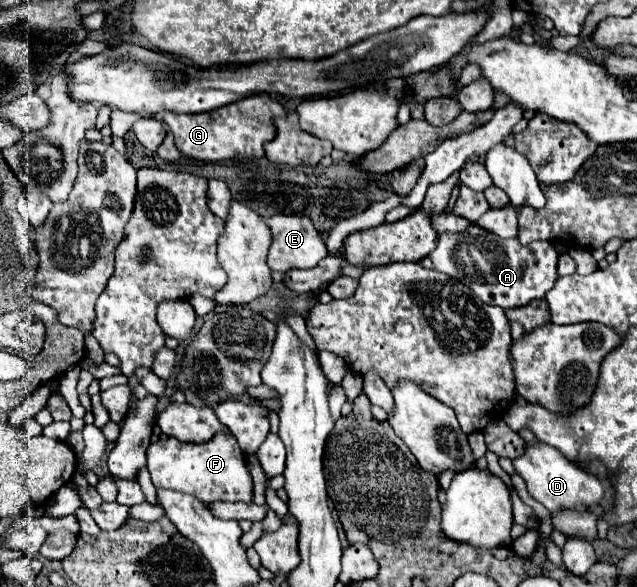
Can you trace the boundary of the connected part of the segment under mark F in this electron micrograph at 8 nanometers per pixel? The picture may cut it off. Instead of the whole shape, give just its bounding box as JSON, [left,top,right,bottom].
[148,434,252,502]

